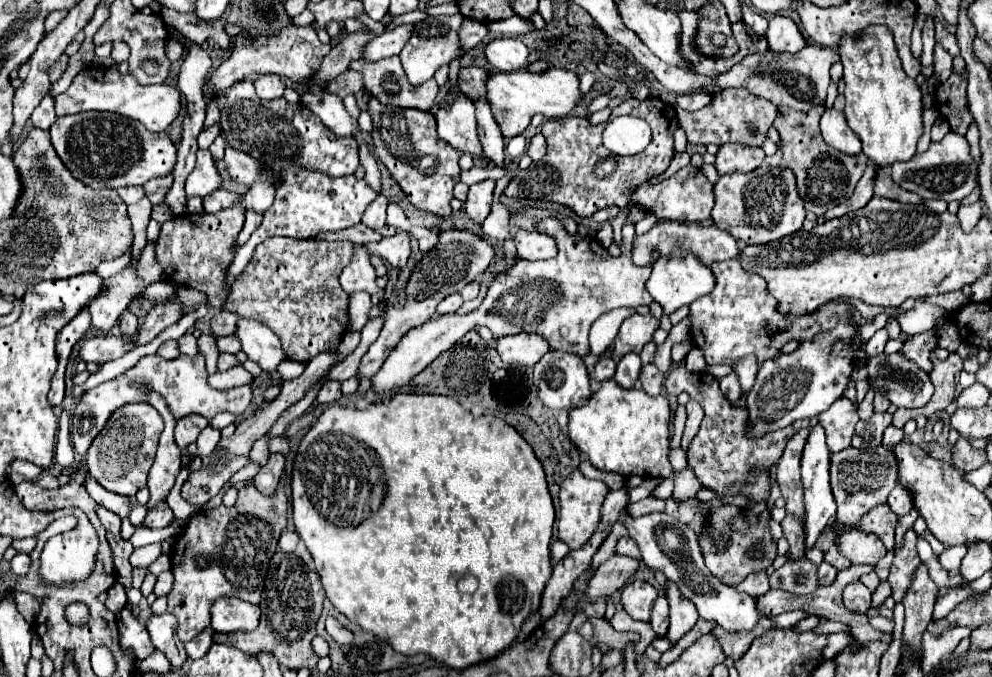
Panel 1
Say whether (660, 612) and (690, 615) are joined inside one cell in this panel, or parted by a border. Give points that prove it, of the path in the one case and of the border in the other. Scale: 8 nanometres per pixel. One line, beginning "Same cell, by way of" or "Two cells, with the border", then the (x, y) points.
Two cells, with the border (664, 593), (670, 607), (670, 625), (668, 626), (666, 636)

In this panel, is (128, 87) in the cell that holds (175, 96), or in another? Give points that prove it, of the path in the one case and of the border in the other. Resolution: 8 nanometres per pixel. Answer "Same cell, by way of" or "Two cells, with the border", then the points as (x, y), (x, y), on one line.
Same cell, by way of (167, 103)

